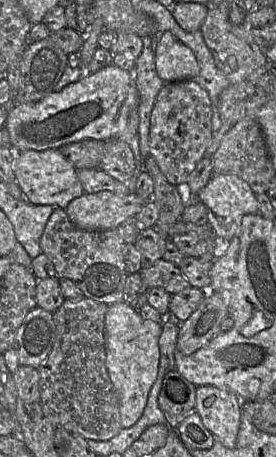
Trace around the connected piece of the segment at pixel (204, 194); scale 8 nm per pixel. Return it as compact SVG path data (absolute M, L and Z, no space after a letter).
M214 174L196 195L196 199L206 206L209 226L224 241L234 238L245 215L259 213L256 194L246 181L235 174Z

